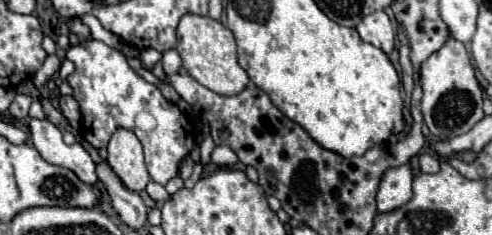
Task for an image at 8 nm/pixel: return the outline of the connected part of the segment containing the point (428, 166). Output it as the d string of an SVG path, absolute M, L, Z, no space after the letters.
M427 152L419 154L419 166L421 166L421 170L427 172L427 174L435 174L435 172L439 172L439 160L437 160L435 156L427 154Z

